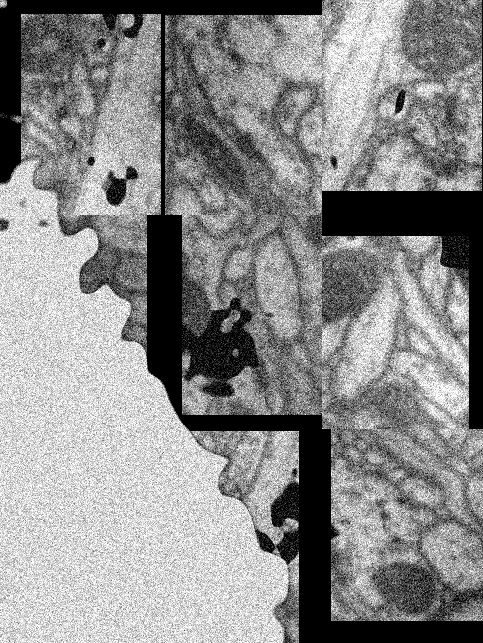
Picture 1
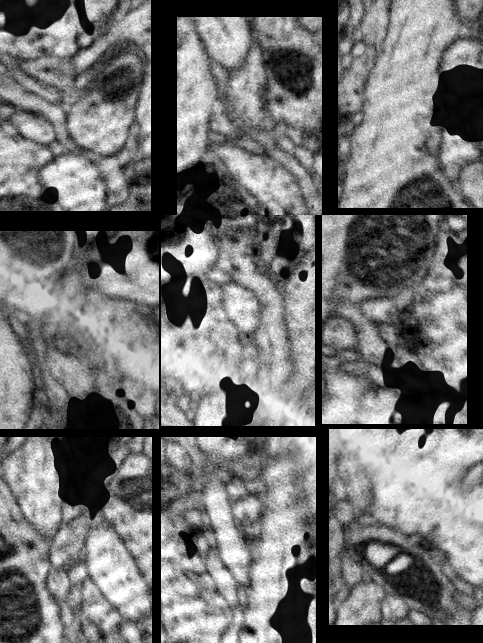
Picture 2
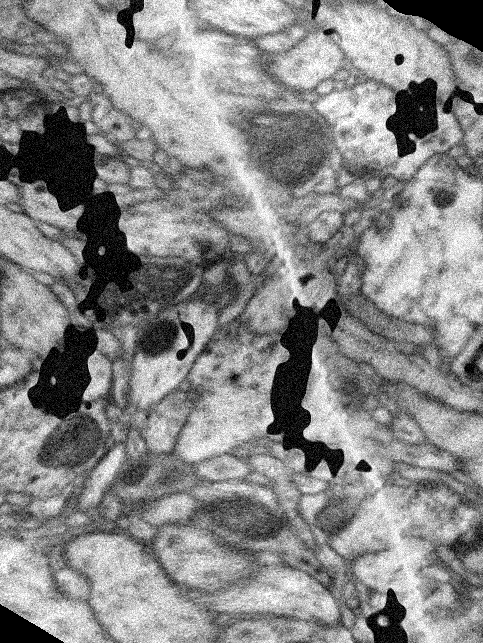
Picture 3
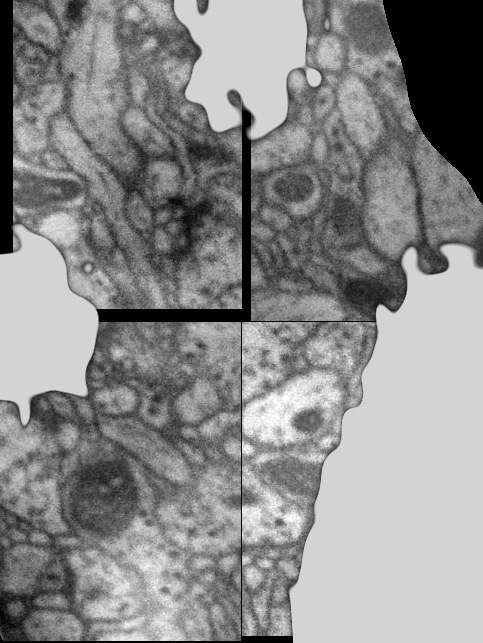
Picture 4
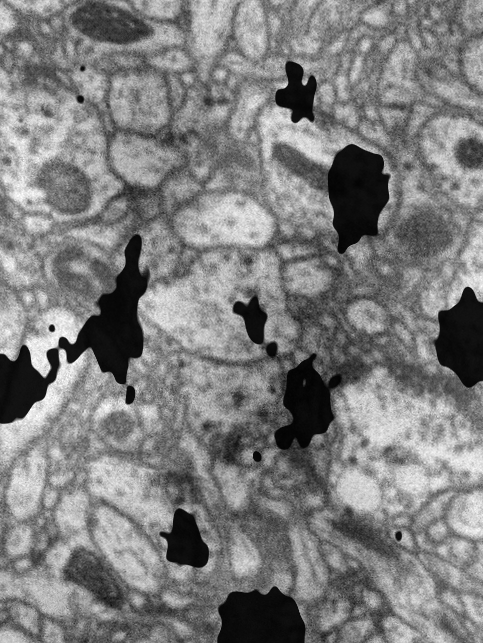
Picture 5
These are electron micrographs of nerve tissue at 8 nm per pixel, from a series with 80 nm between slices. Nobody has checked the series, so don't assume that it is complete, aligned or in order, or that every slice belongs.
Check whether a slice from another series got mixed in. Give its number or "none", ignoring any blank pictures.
none

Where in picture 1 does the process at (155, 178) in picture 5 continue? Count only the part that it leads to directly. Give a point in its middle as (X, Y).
(457, 555)

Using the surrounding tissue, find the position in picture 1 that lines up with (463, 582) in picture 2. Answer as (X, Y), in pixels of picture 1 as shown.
(281, 194)

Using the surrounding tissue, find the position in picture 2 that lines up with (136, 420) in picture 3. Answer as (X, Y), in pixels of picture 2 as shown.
(97, 286)

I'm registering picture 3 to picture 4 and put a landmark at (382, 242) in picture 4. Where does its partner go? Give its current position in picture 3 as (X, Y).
(182, 526)

